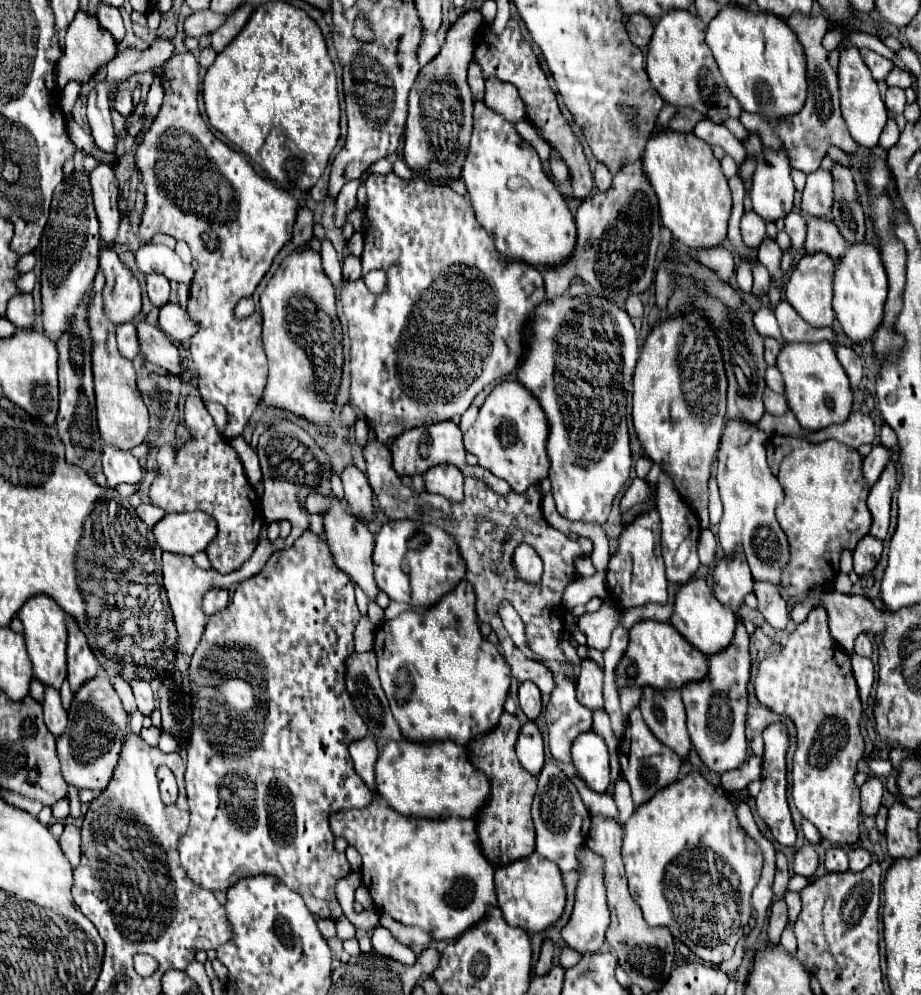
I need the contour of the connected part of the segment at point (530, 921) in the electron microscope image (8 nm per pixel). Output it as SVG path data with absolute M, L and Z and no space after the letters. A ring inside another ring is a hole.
M535 852L495 872L495 894L497 904L503 910L505 922L509 926L519 926L527 932L541 932L553 926L565 908L565 886L559 868L555 866L555 862L539 858L539 854Z

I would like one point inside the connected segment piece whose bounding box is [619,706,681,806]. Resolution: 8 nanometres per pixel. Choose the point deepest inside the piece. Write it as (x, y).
(647, 765)

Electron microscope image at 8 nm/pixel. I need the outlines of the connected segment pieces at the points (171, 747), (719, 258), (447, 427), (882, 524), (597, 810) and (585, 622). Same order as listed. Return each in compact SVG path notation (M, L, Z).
M162 732L158 747L164 753L172 753L178 750L178 742L171 732Z
M713 246L713 248L701 248L697 250L697 260L711 270L715 270L723 280L729 280L733 270L735 270L735 258L733 254L723 248L723 246Z
M451 420L447 422L437 422L433 426L421 426L415 430L409 430L407 434L401 434L399 438L393 440L391 444L391 454L393 454L393 468L399 476L413 476L413 474L425 474L429 468L439 466L439 464L453 464L457 466L465 476L477 478L481 482L485 482L495 494L499 496L507 496L511 494L511 486L507 482L503 482L501 478L493 476L489 470L483 470L481 466L471 466L465 460L465 448L463 448L463 436L457 424L453 424Z
M897 446L897 450L889 448L889 462L887 462L883 474L879 476L879 480L875 482L875 486L871 486L871 492L867 498L867 508L873 516L869 534L877 540L883 540L889 530L891 498L893 498L893 492L897 490L897 472L899 470L901 470L901 448L899 446Z
M575 775L568 777L583 798L587 810L591 814L599 814L599 816L605 816L605 818L613 818L619 822L619 810L617 810L617 804L615 804L615 794L613 794L613 788L609 788L609 792L603 792L603 794L591 794L591 790L585 786L585 783Z
M603 604L597 614L583 614L577 620L579 630L587 636L587 646L603 650L611 638L613 628L619 624L619 612L609 604Z

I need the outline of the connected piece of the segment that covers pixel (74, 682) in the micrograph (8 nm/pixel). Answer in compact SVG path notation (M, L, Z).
M67 618L67 666L69 666L69 684L71 690L79 690L87 678L95 678L99 672L99 662L91 648L87 646L87 636L81 632L75 618Z

